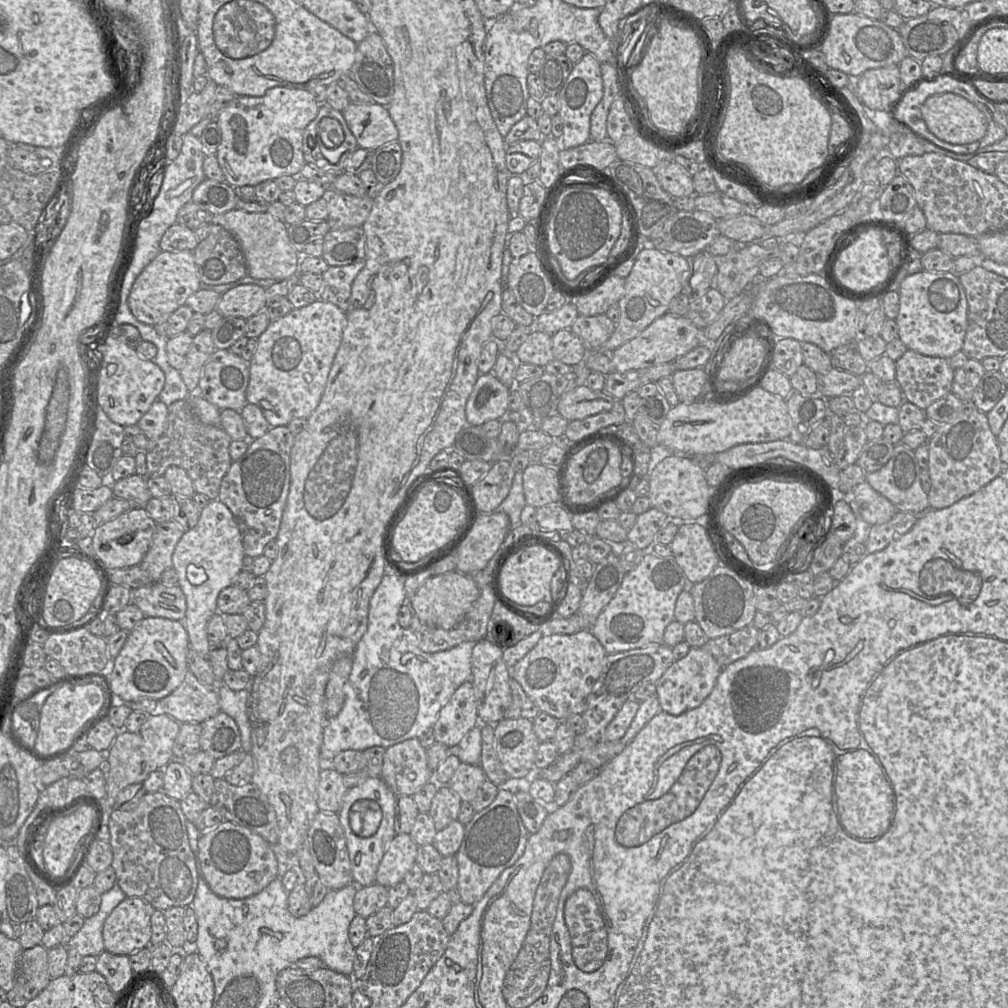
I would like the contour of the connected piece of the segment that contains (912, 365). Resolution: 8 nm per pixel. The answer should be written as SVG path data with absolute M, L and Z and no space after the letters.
M911 349L895 361L895 380L904 399L922 410L951 392L954 371L948 358L927 356Z

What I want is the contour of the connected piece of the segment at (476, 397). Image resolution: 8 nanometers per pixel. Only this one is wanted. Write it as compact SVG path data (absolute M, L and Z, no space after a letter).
M489 372L480 374L465 408L469 424L481 426L492 419L499 419L509 410L511 388Z

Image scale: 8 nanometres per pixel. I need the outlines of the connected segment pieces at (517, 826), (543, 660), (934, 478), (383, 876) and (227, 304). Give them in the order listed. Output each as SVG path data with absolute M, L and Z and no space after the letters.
M499 789L492 803L465 825L464 838L455 854L459 877L457 887L464 903L476 904L498 878L500 873L513 865L523 854L529 833L523 825L515 803L514 794Z
M590 629L574 634L544 635L514 667L511 678L518 681L540 711L559 721L586 709L586 699L605 665L607 653Z
M972 405L946 423L940 423L927 441L929 450L928 470L931 488L928 491L929 509L951 506L990 483L1004 469L1000 450L989 426L986 413Z
M396 834L380 861L376 883L389 888L403 881L406 873L416 863L418 847L410 834Z
M256 284L235 286L221 295L214 310L223 317L248 319L266 308L265 290L266 288Z

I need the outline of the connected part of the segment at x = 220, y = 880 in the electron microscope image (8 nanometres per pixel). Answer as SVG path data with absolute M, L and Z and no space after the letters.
M230 821L203 832L198 840L198 872L218 896L243 899L261 892L278 875L275 853L263 837Z

